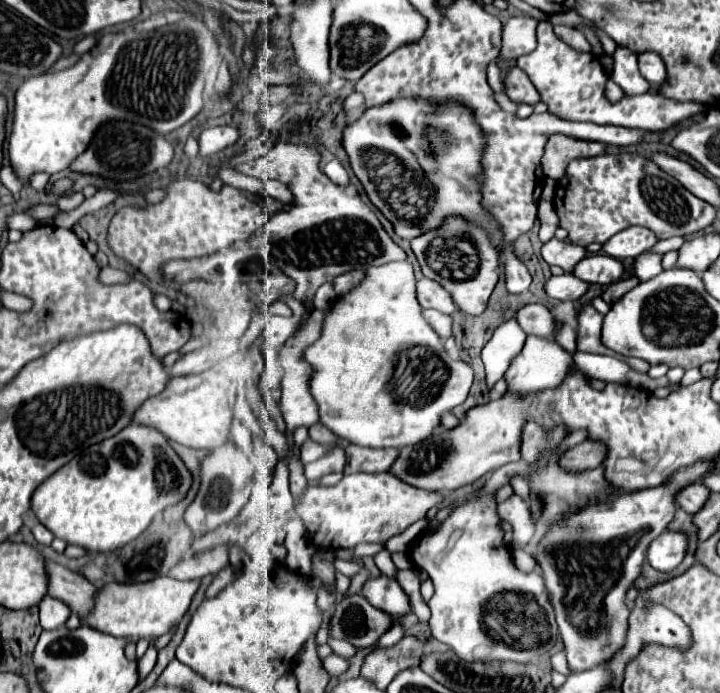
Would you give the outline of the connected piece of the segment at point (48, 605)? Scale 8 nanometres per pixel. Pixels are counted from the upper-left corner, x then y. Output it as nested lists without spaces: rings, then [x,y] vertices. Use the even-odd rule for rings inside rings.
[[[45,596],[39,602],[39,616],[41,616],[43,630],[57,630],[57,628],[61,628],[67,622],[69,614],[71,614],[71,610],[63,602],[59,602],[59,600],[51,598],[51,596]]]

